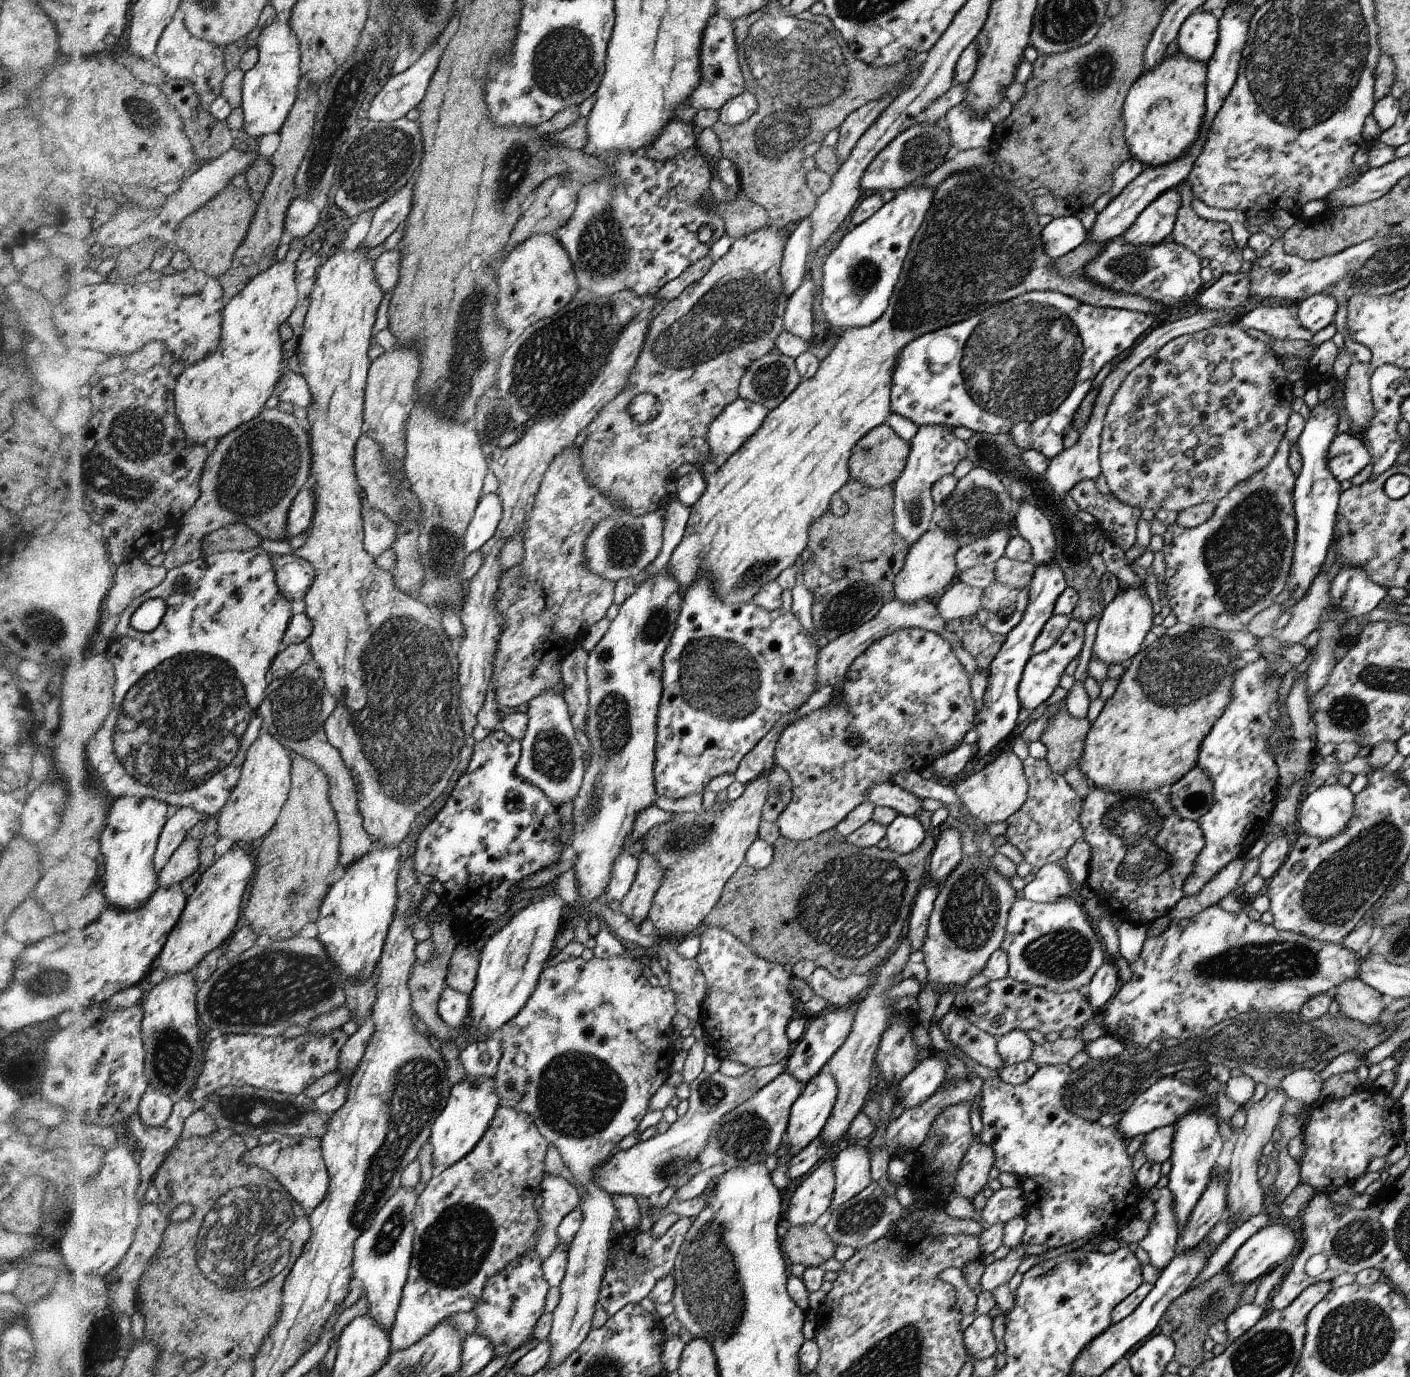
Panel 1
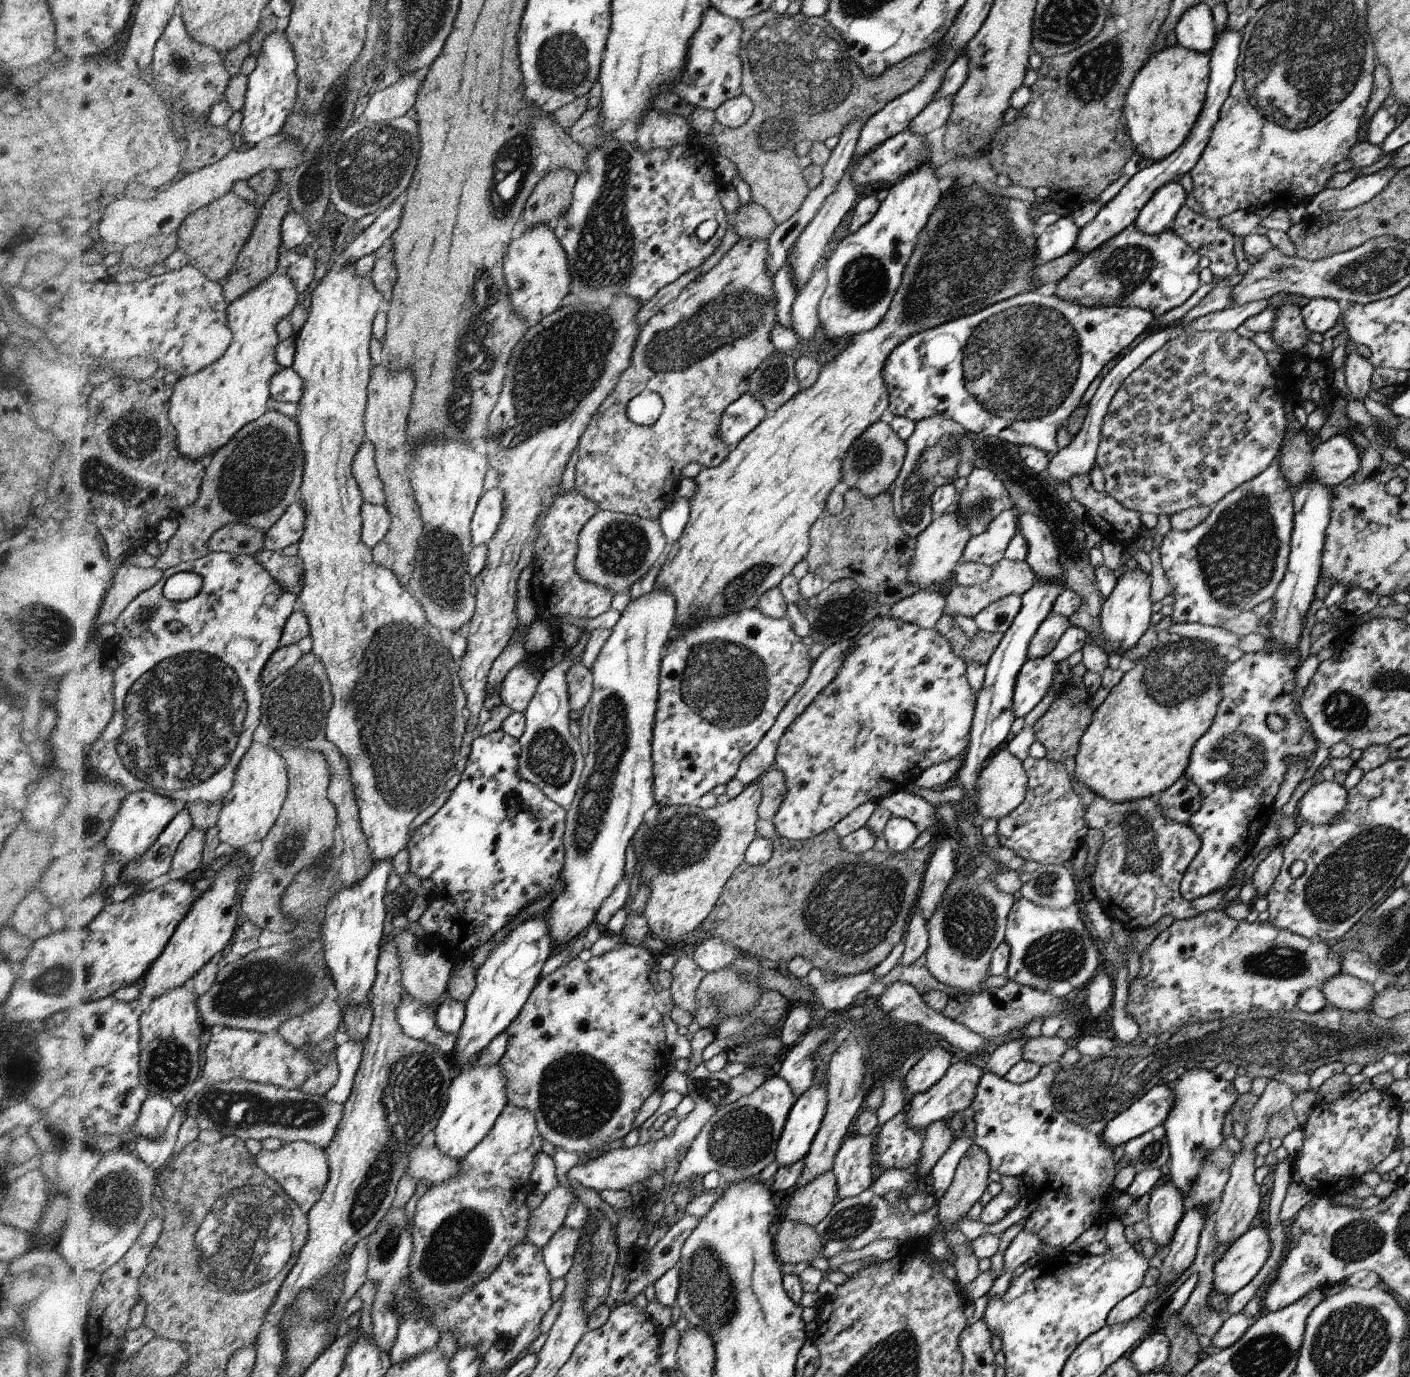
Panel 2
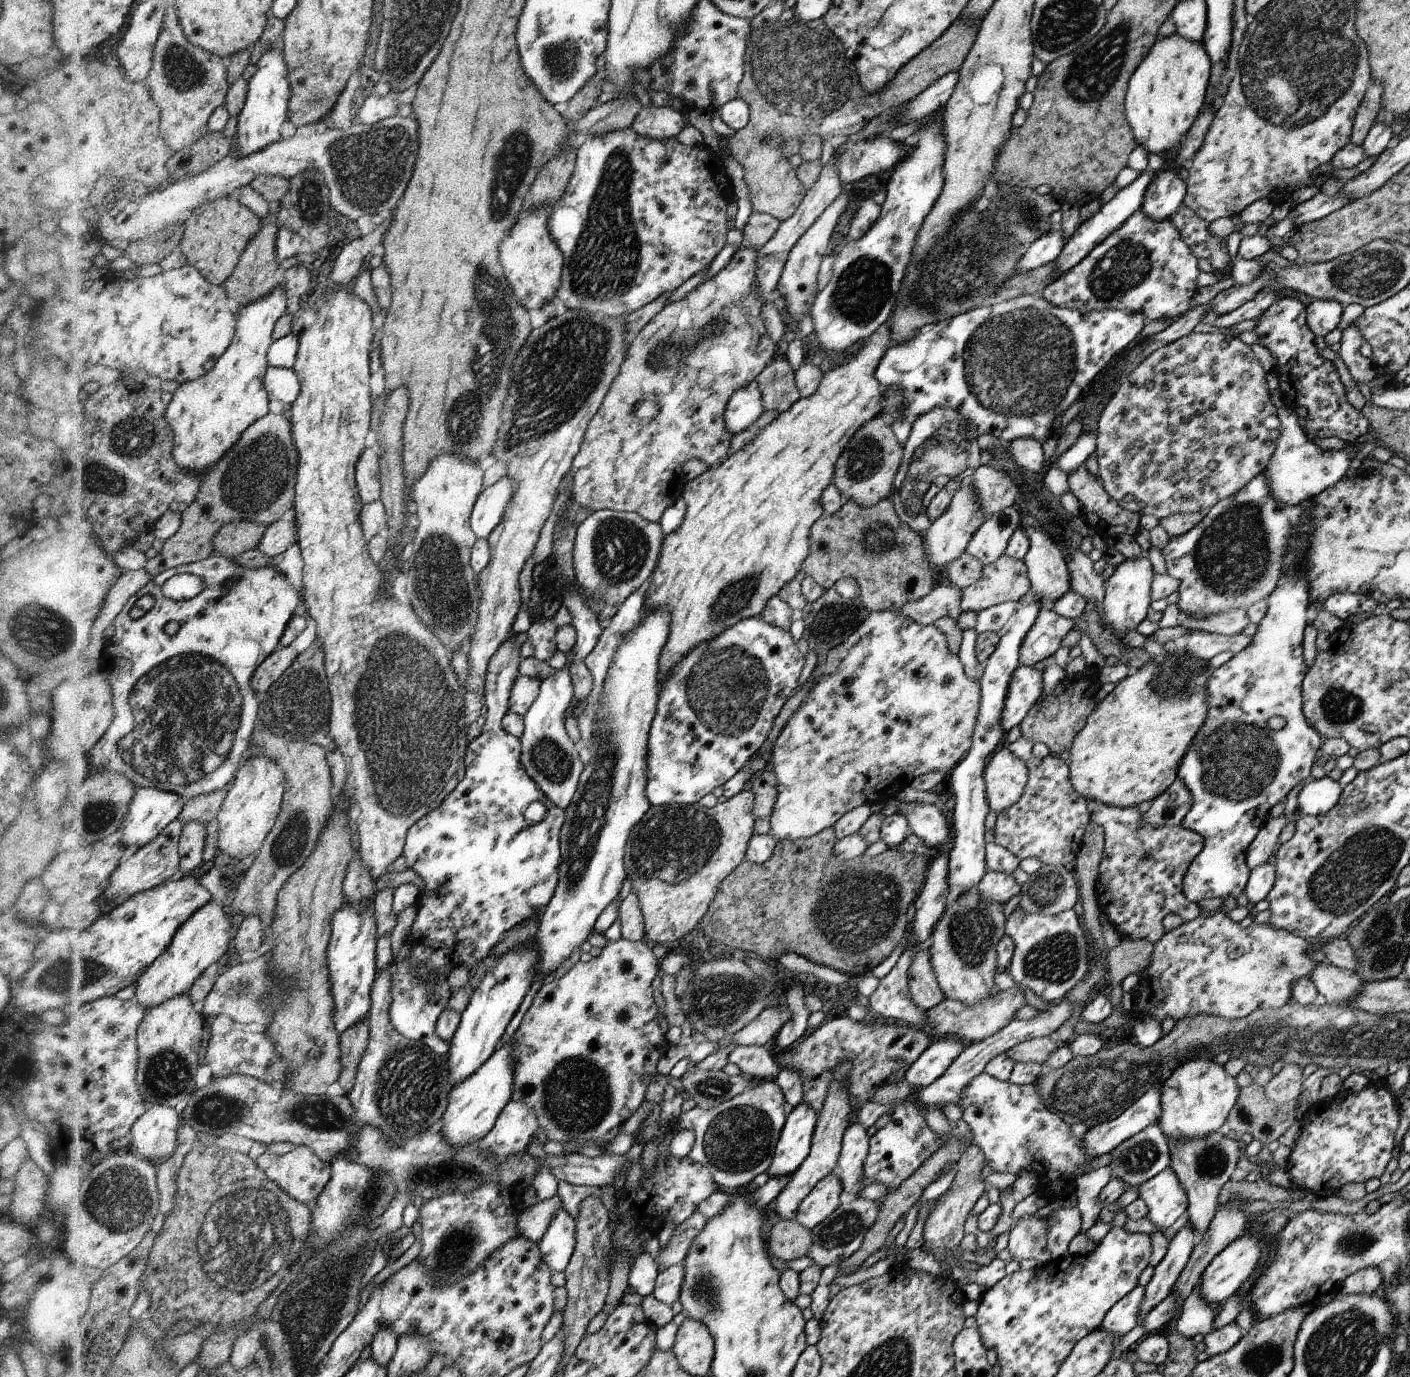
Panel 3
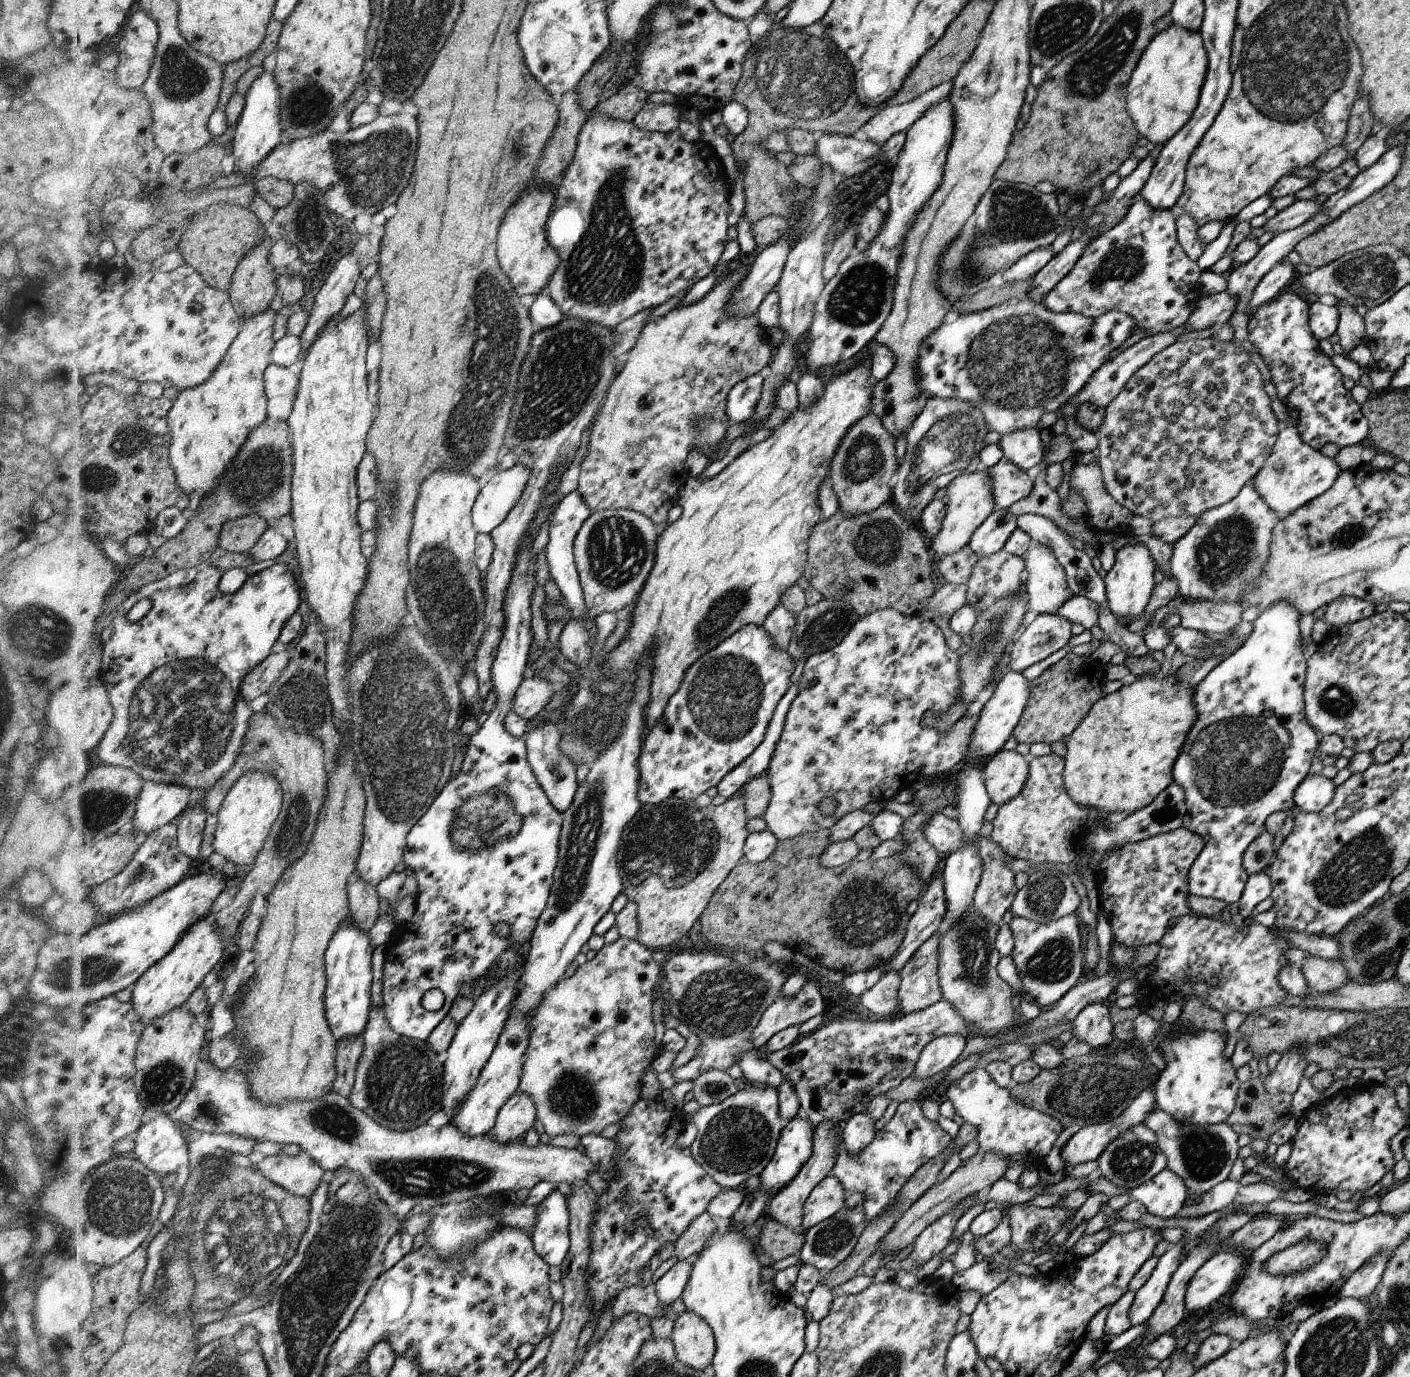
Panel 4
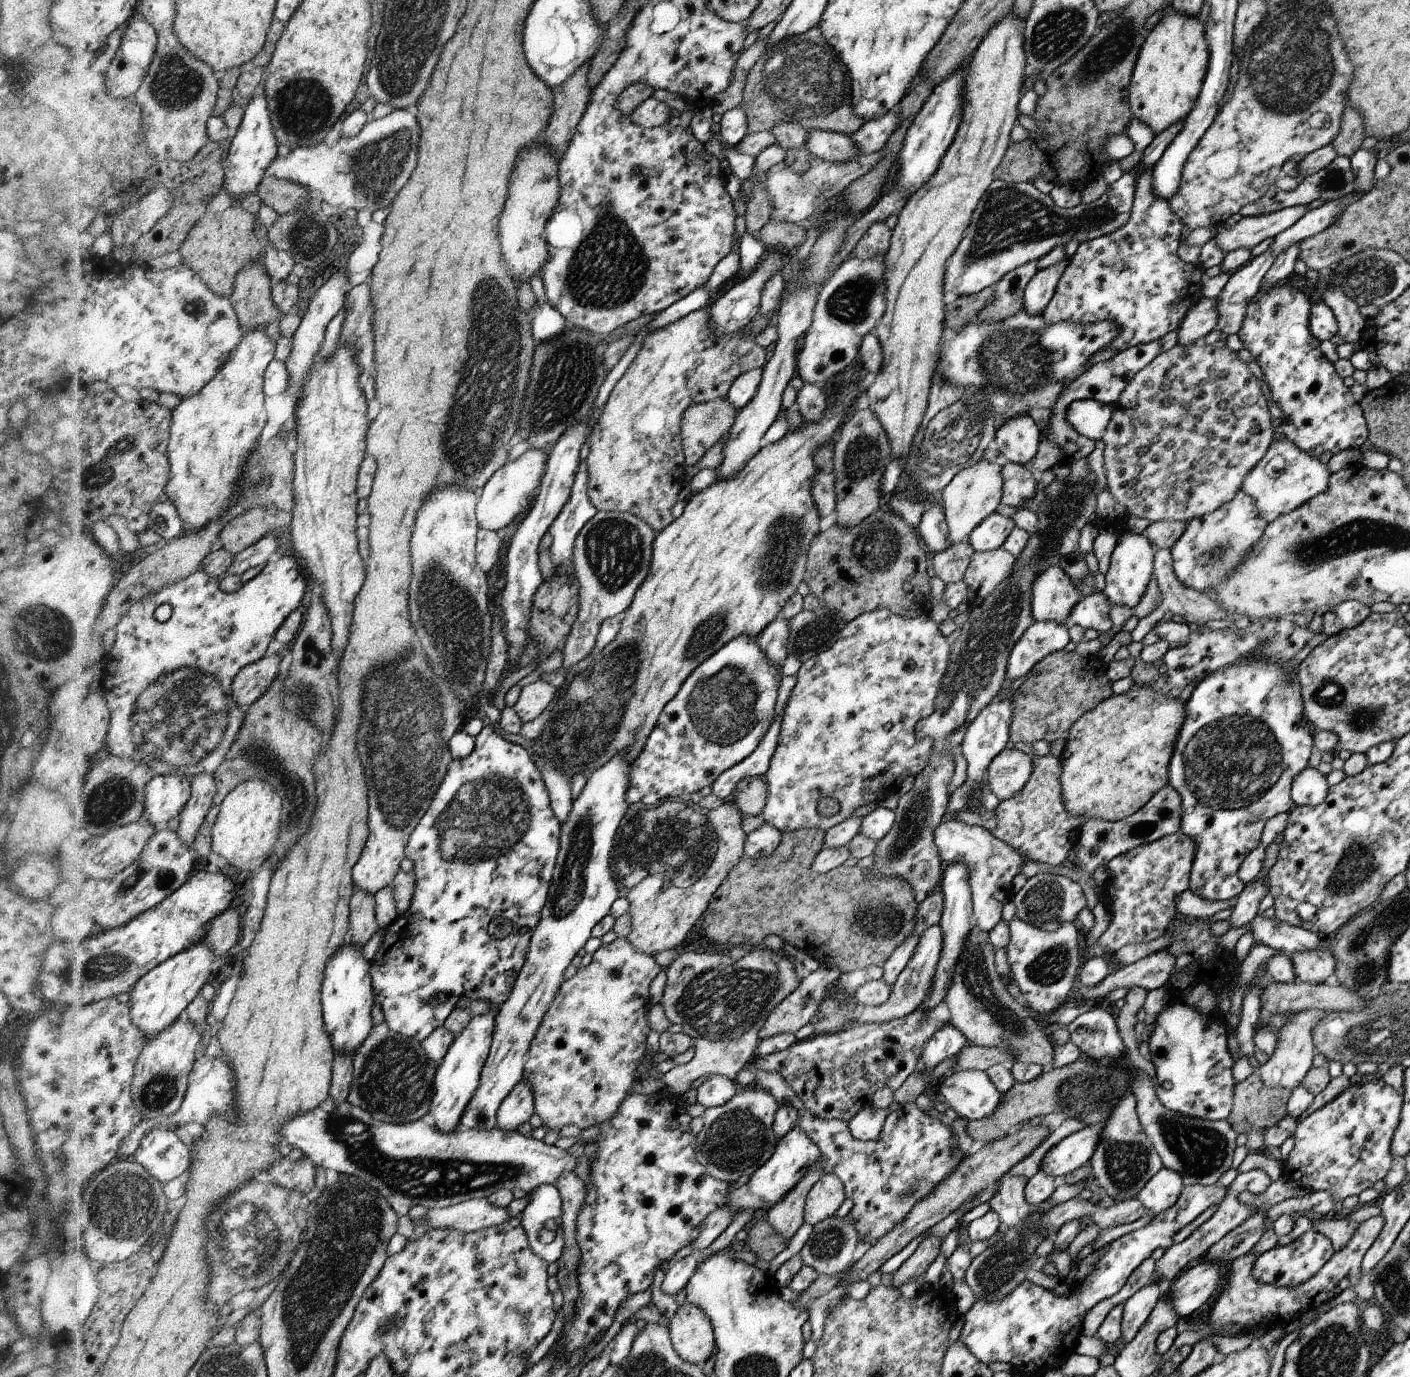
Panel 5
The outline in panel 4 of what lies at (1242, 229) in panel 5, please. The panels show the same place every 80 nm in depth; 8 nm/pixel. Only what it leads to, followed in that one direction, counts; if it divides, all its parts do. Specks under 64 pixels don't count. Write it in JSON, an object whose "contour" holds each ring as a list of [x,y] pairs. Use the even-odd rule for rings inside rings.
{"contour":[[[1316,199],[1299,200],[1288,206],[1282,212],[1278,212],[1274,218],[1270,218],[1262,228],[1253,230],[1249,238],[1257,239],[1265,232],[1285,232],[1304,225],[1306,220],[1312,220],[1318,212],[1324,210],[1324,204],[1319,204]]]}

